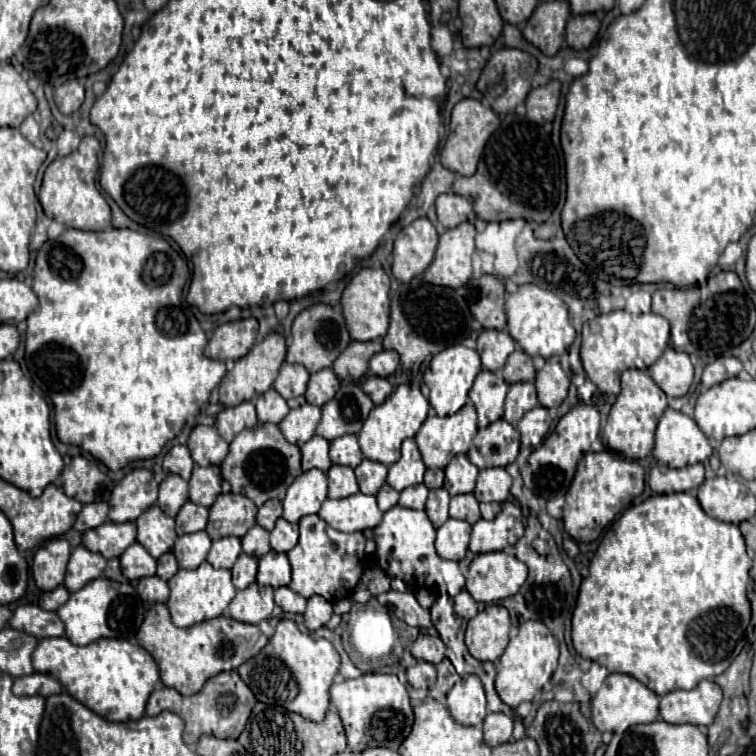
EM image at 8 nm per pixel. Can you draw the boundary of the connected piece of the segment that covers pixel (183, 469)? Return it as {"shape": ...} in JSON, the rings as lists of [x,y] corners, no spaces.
{"shape":[[[175,444],[165,454],[165,460],[163,460],[163,470],[167,474],[179,474],[183,480],[189,480],[193,466],[195,466],[195,462],[189,454],[189,448],[183,446],[183,444]]]}

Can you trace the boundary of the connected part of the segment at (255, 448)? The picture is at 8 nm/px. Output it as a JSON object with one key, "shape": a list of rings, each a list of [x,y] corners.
{"shape":[[[257,424],[241,430],[229,444],[229,454],[221,464],[221,476],[231,484],[235,494],[243,494],[261,506],[267,500],[283,500],[287,486],[301,474],[301,452],[289,444],[277,424]]]}

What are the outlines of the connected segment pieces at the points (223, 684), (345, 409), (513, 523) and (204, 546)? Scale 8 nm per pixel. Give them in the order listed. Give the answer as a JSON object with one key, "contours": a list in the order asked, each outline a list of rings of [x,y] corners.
{"contours":[[[[221,672],[215,678],[209,678],[203,686],[203,690],[199,690],[193,696],[181,696],[173,688],[157,686],[151,692],[151,698],[147,700],[145,714],[157,716],[161,710],[169,710],[169,712],[179,714],[185,720],[185,732],[183,732],[185,744],[197,744],[199,736],[203,736],[203,734],[211,734],[215,738],[233,738],[235,740],[243,732],[255,702],[257,700],[255,700],[253,692],[239,678],[237,672]]],[[[343,382],[335,398],[321,408],[317,436],[335,440],[343,434],[359,434],[371,408],[371,398],[357,384]]],[[[503,502],[503,510],[495,520],[479,520],[473,524],[469,550],[475,554],[495,552],[513,546],[523,536],[523,516],[517,504]]],[[[193,532],[177,538],[173,554],[179,562],[179,568],[197,568],[207,558],[209,548],[211,548],[211,538],[207,536],[207,532]]]]}

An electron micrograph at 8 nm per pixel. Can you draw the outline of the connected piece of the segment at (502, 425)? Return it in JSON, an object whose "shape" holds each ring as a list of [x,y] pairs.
{"shape":[[[501,418],[487,428],[479,428],[467,456],[477,468],[485,466],[503,468],[517,458],[517,452],[519,452],[519,434],[509,422]]]}

